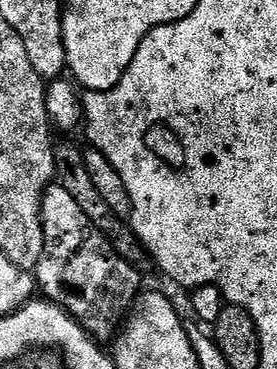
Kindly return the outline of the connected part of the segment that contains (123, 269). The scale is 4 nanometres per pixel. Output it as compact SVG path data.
M50 185L45 189L40 220L44 244L34 272L39 294L44 294L41 296L47 302L61 307L97 343L104 345L115 340L142 290L141 272L112 248L110 241L106 241L90 217L82 213L78 201L74 201L64 187Z

